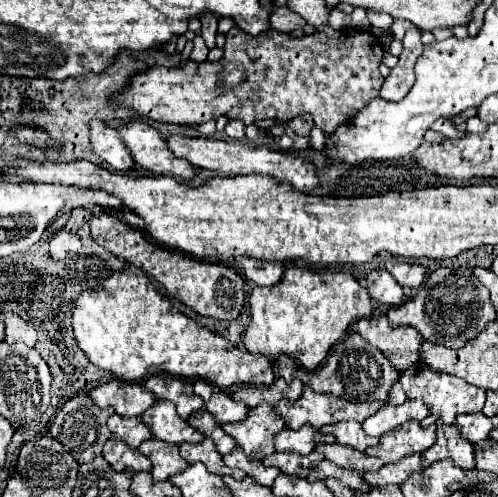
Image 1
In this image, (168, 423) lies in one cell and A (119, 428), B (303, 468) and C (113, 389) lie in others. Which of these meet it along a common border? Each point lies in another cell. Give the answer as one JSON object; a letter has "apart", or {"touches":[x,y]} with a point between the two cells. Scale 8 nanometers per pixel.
{"A":{"touches":[145,425]},"B":"apart","C":{"touches":[148,408]}}

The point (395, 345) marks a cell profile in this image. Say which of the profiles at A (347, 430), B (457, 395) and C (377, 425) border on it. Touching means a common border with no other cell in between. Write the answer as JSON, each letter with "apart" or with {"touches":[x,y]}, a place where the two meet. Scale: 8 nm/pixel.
{"A":"apart","B":{"touches":[408,367]},"C":"apart"}

